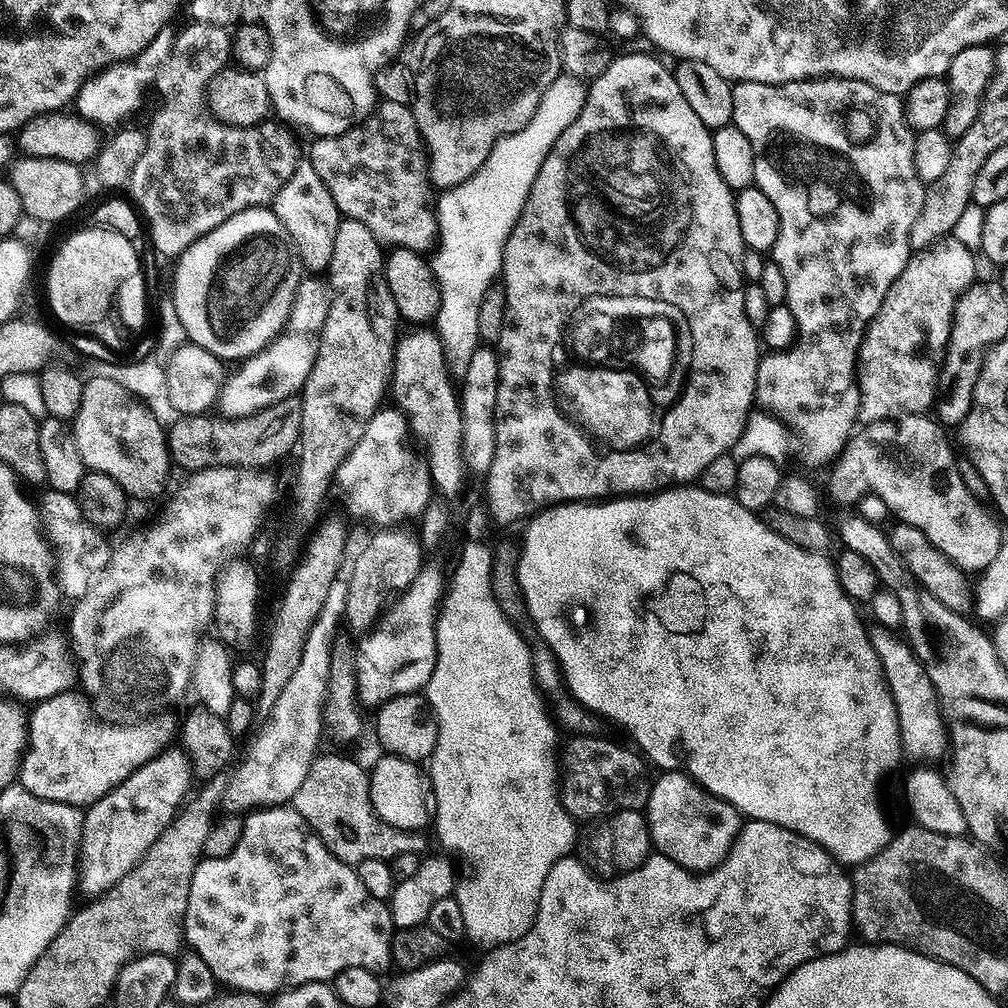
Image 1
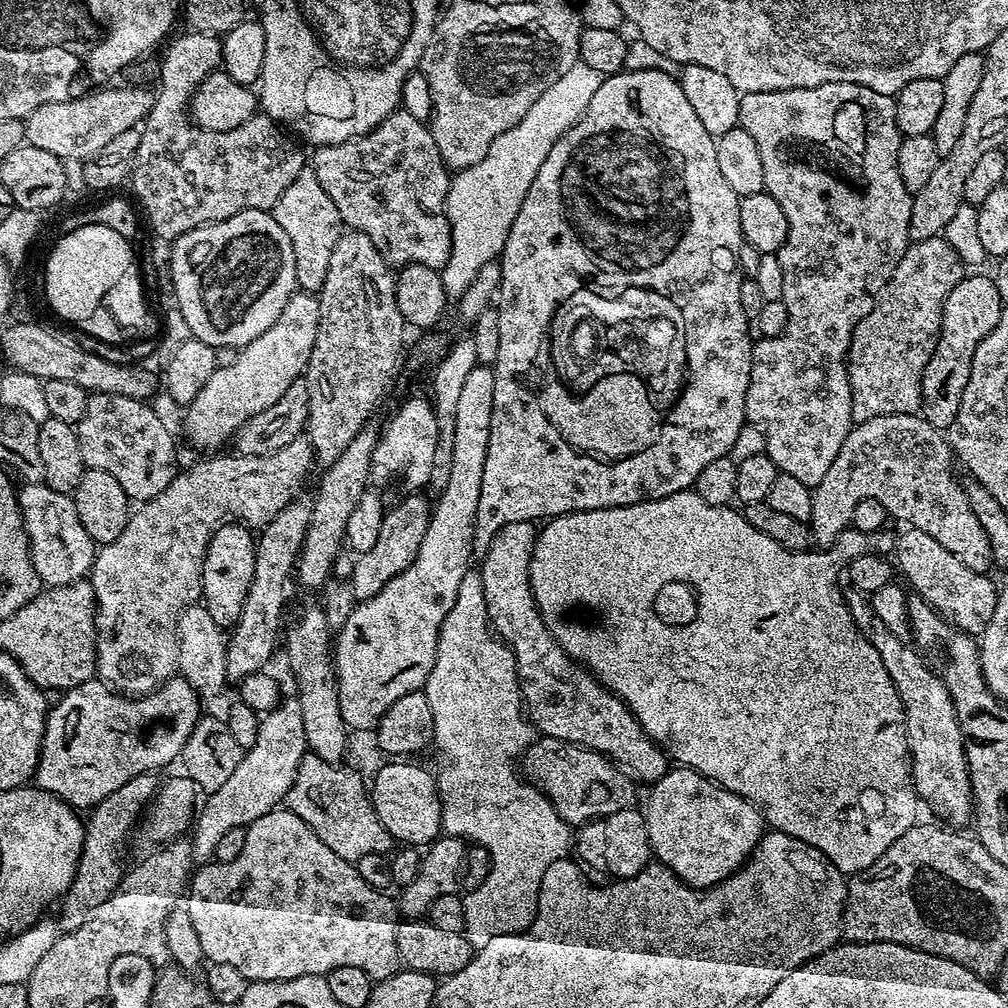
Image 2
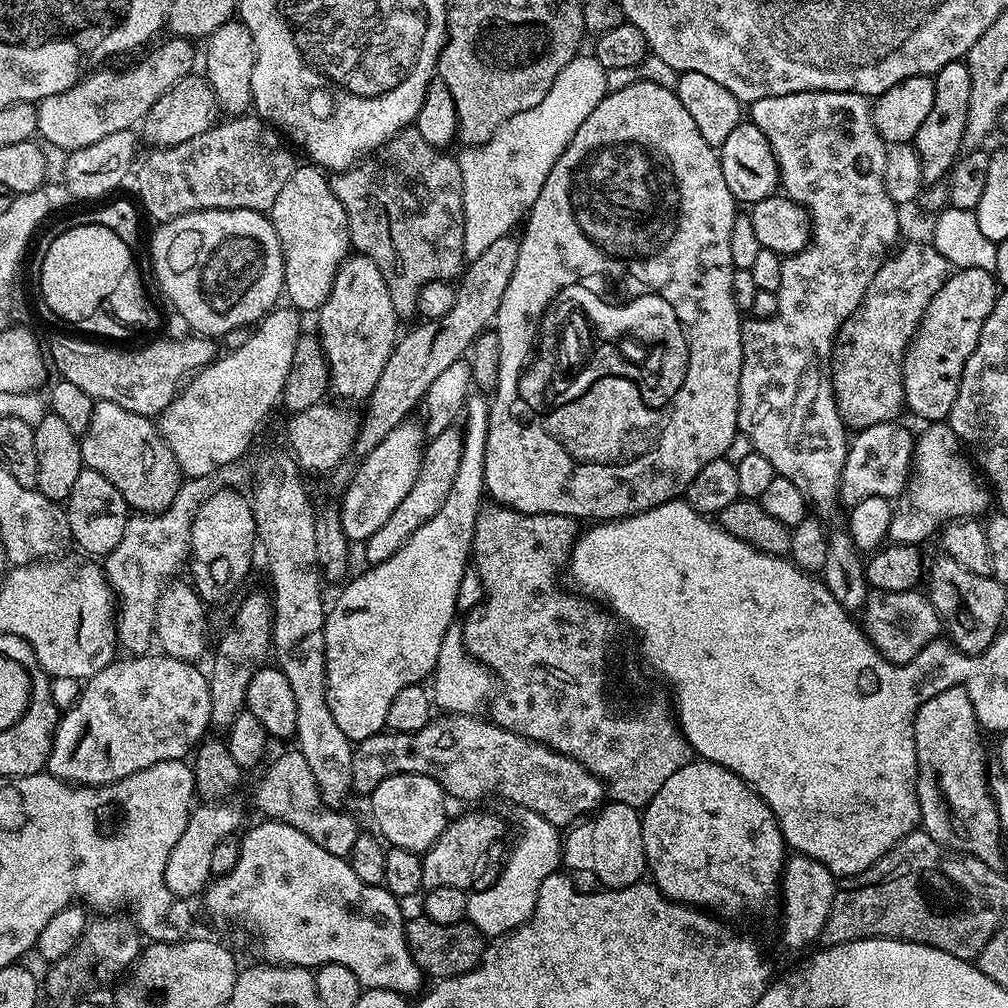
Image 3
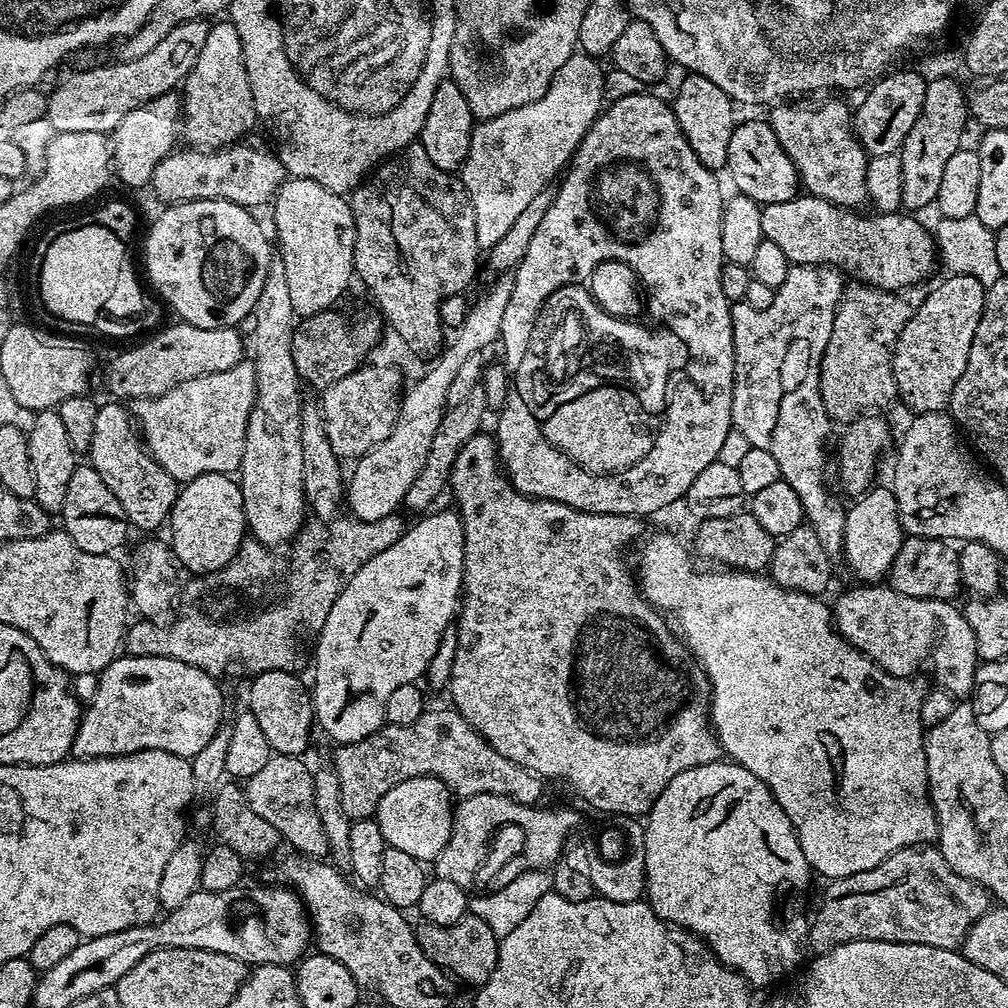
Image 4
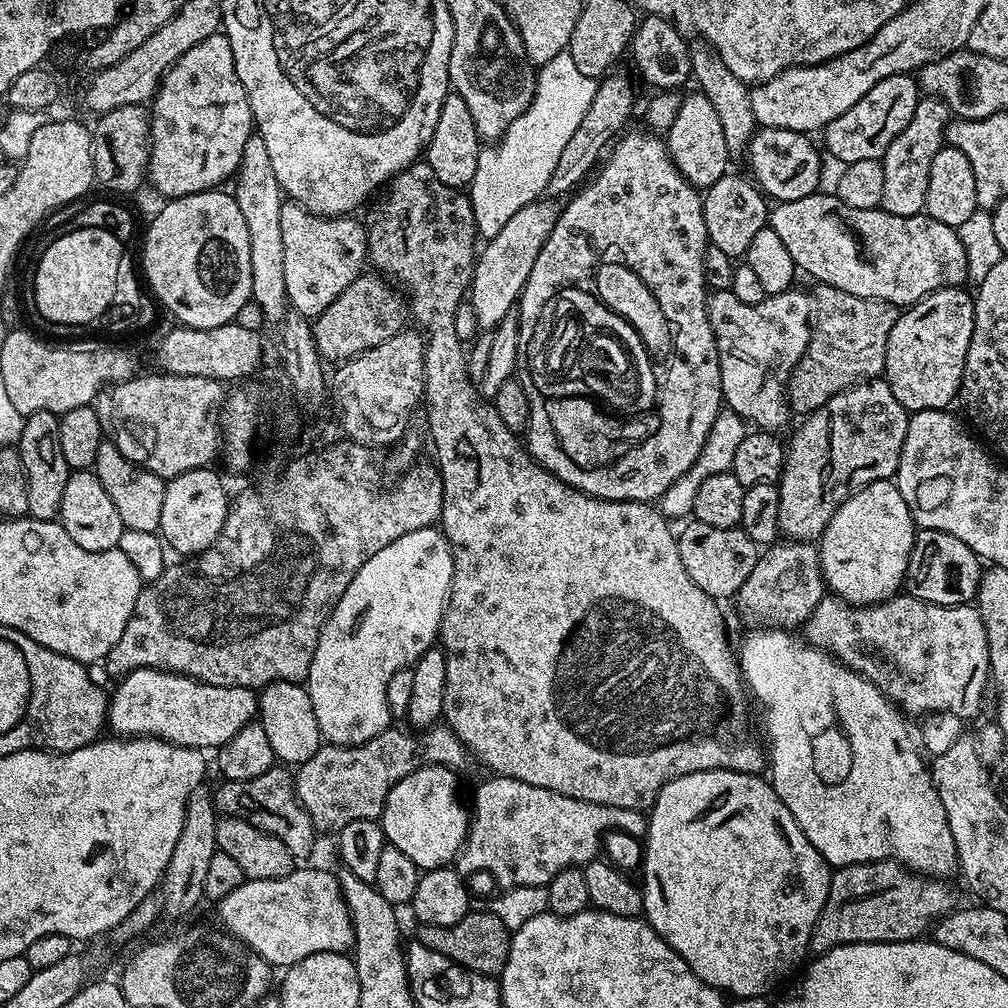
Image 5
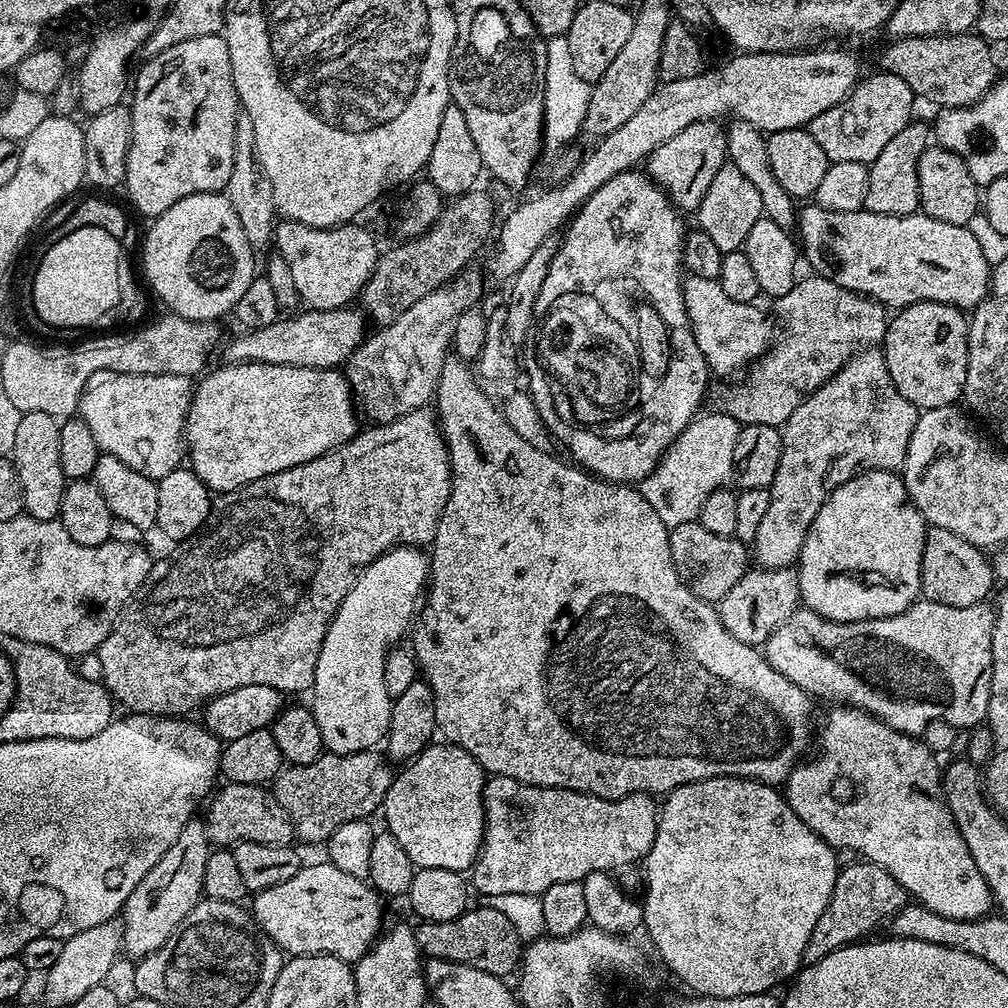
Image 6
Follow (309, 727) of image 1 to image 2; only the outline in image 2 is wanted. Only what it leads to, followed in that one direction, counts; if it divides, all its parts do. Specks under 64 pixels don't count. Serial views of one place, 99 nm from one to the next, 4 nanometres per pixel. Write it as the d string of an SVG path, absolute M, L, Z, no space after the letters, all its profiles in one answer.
M294 696L285 697L273 711L265 713L258 728L257 741L254 746L245 751L242 762L238 764L234 773L230 774L229 781L218 790L205 797L205 804L199 807L193 827L190 832L192 842L192 857L195 861L206 862L215 857L218 841L227 831L234 828L248 827L263 814L275 811L282 803L284 796L293 784L294 774L300 765L301 758L307 752L305 731L302 725L302 708L299 699Z

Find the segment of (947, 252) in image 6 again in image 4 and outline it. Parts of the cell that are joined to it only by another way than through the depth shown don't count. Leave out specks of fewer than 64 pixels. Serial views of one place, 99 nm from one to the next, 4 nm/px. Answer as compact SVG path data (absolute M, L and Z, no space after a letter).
M797 194L786 202L765 204L760 213L764 239L781 248L792 264L826 264L849 277L857 276L864 286L889 290L910 288L924 282L920 280L926 279L938 264L933 233L929 229L927 232L912 214L885 212L859 216L859 211L807 194Z

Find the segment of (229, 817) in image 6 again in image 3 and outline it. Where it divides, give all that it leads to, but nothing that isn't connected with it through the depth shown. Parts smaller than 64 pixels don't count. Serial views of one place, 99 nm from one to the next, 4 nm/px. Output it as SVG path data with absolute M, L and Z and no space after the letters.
M298 750L284 752L268 768L268 773L260 780L260 789L256 792L256 800L260 803L263 815L270 820L286 822L294 826L294 830L302 830L306 838L311 838L322 846L322 850L330 850L330 854L351 857L354 842L362 835L361 829L356 829L356 820L339 807L333 806L324 799L318 782L310 771L306 758Z

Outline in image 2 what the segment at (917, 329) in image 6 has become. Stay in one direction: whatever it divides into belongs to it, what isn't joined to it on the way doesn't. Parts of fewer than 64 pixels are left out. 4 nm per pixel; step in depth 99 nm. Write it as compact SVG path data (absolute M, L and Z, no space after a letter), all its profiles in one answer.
M965 275L964 279L950 290L942 310L940 337L936 343L930 362L922 374L922 398L920 412L930 426L946 430L954 422L958 414L958 406L962 406L962 393L966 390L966 382L970 382L970 366L974 362L974 350L978 350L978 342L998 326L998 318L1005 305L998 294L998 286L991 275Z

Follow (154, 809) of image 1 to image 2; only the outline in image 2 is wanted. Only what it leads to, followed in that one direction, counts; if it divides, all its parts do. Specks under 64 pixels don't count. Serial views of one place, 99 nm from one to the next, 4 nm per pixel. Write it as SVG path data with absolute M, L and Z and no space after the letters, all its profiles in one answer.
M145 774L126 782L126 786L114 790L114 794L110 794L87 813L84 848L80 851L76 877L72 879L68 891L64 893L58 904L60 907L58 928L61 933L78 930L78 926L82 926L86 918L90 918L90 910L102 906L102 902L106 902L106 898L110 898L112 891L120 884L120 877L126 871L125 865L120 865L124 860L124 843L127 842L132 827L135 824L137 827L142 806L147 805L156 794L158 787L156 778L155 775Z

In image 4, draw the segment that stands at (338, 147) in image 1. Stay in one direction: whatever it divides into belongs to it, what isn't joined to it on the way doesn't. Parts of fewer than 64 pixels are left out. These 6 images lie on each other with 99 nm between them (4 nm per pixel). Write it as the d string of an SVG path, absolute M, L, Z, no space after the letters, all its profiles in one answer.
M419 142L406 145L395 156L376 165L374 171L350 193L354 214L354 272L376 299L379 315L404 339L404 344L420 356L439 353L446 329L440 320L440 307L446 298L467 293L476 267L482 264L474 206L459 175L434 166Z

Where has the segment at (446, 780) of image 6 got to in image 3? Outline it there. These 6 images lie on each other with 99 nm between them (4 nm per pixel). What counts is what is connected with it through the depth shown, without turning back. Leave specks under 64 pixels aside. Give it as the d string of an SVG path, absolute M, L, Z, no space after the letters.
M394 774L370 794L372 816L376 819L379 835L393 848L410 850L417 854L427 852L430 845L448 825L450 813L444 805L446 793L434 778L422 774Z

